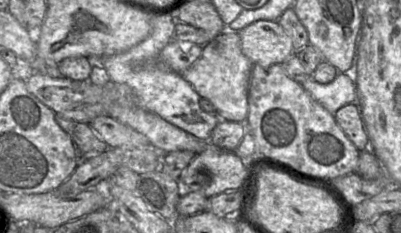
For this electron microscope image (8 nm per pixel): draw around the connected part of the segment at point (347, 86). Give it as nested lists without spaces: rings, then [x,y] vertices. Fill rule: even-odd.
[[[339,72],[336,78],[328,84],[320,84],[313,76],[301,83],[314,100],[321,104],[331,114],[335,114],[341,107],[357,103],[356,83]]]

